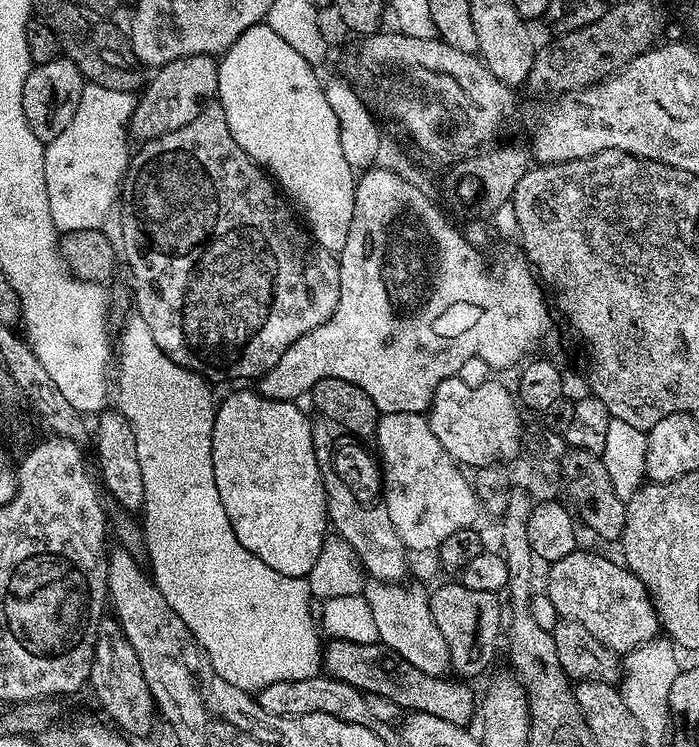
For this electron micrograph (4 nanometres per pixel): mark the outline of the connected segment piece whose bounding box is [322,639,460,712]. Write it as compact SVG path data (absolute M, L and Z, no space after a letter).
M329 639L322 648L322 668L333 680L341 680L367 694L384 695L388 702L394 703L401 710L423 712L430 706L446 702L455 702L456 691L460 684L455 679L444 676L431 676L418 666L406 662L398 653L391 652L383 644L355 644L345 640Z

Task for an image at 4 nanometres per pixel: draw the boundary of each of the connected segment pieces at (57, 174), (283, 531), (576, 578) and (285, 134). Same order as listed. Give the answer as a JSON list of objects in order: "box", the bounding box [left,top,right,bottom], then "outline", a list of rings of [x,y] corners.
[{"box":[43,83,136,233],"outline":[[[85,83],[74,118],[58,138],[47,143],[43,173],[51,218],[59,233],[100,228],[115,209],[130,163],[128,144],[136,101],[132,92]]]},{"box":[212,390,330,577],"outline":[[[256,390],[230,393],[216,406],[212,461],[218,498],[222,498],[222,507],[226,509],[226,518],[230,518],[230,526],[238,542],[242,542],[254,558],[262,558],[270,570],[278,574],[307,577],[329,535],[330,525],[326,494],[314,450],[314,424],[304,417],[300,406],[291,400],[271,400]]]},{"box":[547,550,661,654],"outline":[[[577,550],[566,554],[566,558],[558,558],[558,562],[547,565],[548,571],[548,600],[557,613],[557,617],[566,620],[577,620],[598,642],[602,642],[607,648],[611,648],[617,654],[627,654],[639,644],[647,640],[655,640],[661,635],[660,619],[656,616],[656,608],[652,604],[652,598],[648,595],[646,586],[623,563],[615,564],[596,552],[583,552]]]},{"box":[218,22,357,254],"outline":[[[266,22],[250,26],[250,30],[242,33],[228,48],[228,51],[219,57],[218,63],[220,66],[218,102],[226,114],[226,122],[234,142],[238,142],[238,146],[242,146],[244,153],[255,164],[260,165],[261,168],[267,171],[269,177],[278,185],[279,191],[295,205],[303,223],[310,229],[312,239],[317,244],[321,244],[328,252],[339,254],[342,246],[346,246],[346,237],[350,235],[350,218],[354,218],[354,194],[356,193],[357,177],[354,175],[350,162],[346,162],[346,157],[342,154],[342,141],[338,139],[338,118],[334,114],[334,110],[330,110],[330,102],[326,102],[324,84],[322,80],[316,77],[317,69],[308,64],[306,58],[302,58],[302,54],[297,54],[284,39],[278,38],[278,34],[274,34],[274,30],[270,30],[270,26]]]}]

